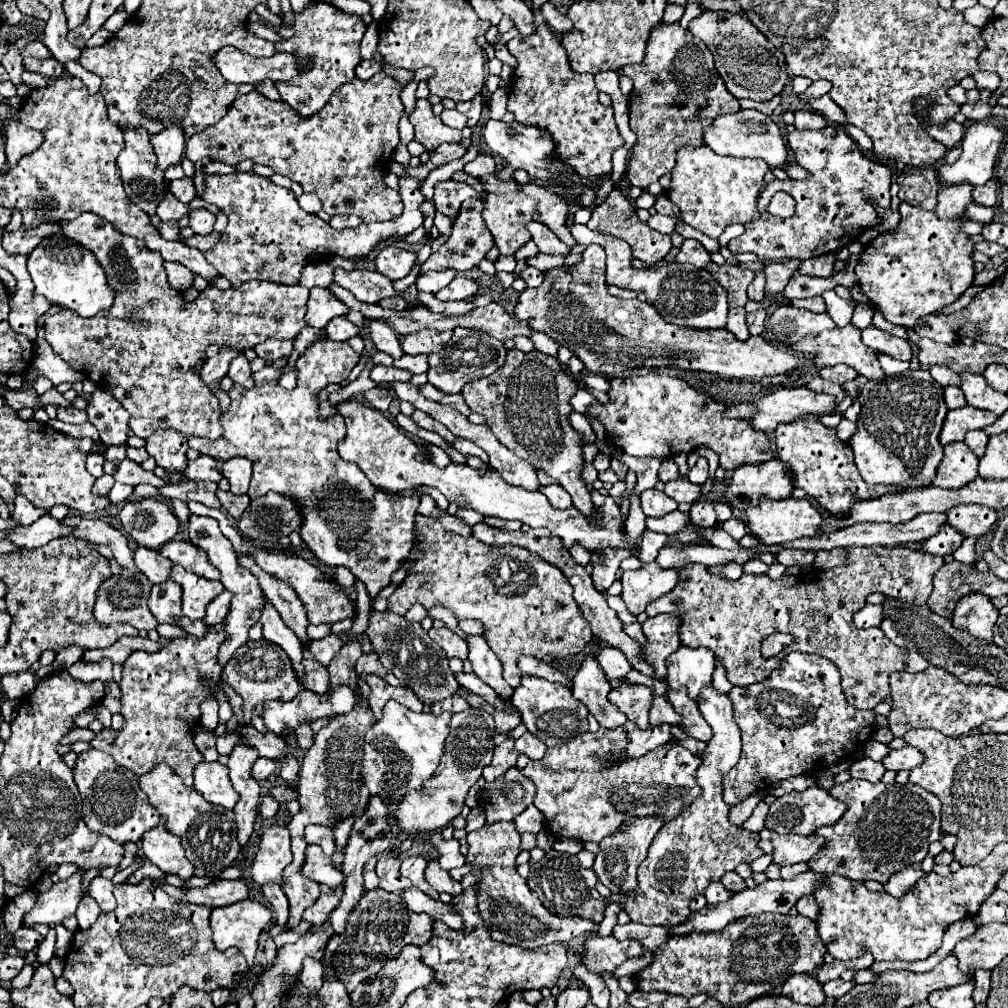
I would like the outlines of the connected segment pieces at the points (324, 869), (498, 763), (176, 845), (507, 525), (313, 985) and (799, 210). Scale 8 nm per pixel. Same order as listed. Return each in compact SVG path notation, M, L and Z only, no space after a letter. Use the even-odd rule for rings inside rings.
M318 845L306 847L306 857L300 873L312 881L326 885L338 885L340 881L344 881L344 875L332 867L332 859L326 853L322 853Z
M506 739L502 745L498 745L494 749L494 757L492 757L492 763L488 767L484 767L484 779L486 781L494 781L496 777L504 775L510 767L516 765L516 759L518 759L520 753L516 753L514 749L514 739Z
M162 819L154 829L142 835L140 851L148 861L152 861L164 873L174 873L180 879L188 879L194 873L194 865L186 859L180 839L168 833L168 829L164 829Z
M484 517L484 523L490 527L498 527L498 529L520 529L522 525L518 521L504 521L500 517Z
M306 957L304 959L304 967L300 971L300 981L308 987L308 989L320 989L320 985L324 983L324 967L322 967L322 961L316 961L312 957Z
M828 125L820 131L792 131L788 133L788 147L794 153L796 163L810 175L802 181L786 179L772 181L758 197L760 217L746 223L742 237L732 239L726 247L732 253L754 253L760 261L784 261L784 259L810 259L826 253L834 253L852 243L862 231L880 223L880 217L864 197L872 195L878 207L890 207L890 167L862 155L852 137L842 131L842 125ZM784 191L796 201L796 213L790 219L770 215L768 203L774 193Z

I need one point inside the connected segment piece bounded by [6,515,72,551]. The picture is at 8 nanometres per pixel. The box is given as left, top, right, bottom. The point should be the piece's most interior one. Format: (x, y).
(47, 528)

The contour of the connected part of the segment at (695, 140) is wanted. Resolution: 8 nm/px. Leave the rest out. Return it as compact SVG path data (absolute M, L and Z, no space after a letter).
M658 23L650 33L644 61L640 65L626 65L622 71L634 83L630 93L630 129L638 135L626 177L640 189L646 189L674 169L674 157L680 147L700 147L704 143L702 129L712 125L716 115L740 109L738 99L726 91L704 41L682 29L680 23Z

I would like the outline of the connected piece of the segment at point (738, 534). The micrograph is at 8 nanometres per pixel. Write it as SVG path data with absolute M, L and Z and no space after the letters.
M728 519L726 523L722 523L722 529L724 529L728 535L732 535L736 541L746 535L744 523L740 523L740 521L736 521L736 519Z

